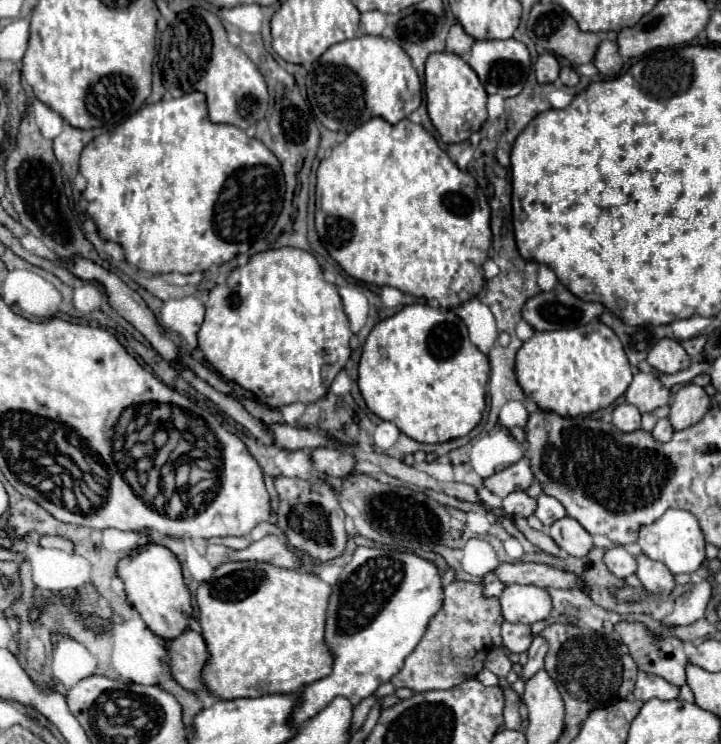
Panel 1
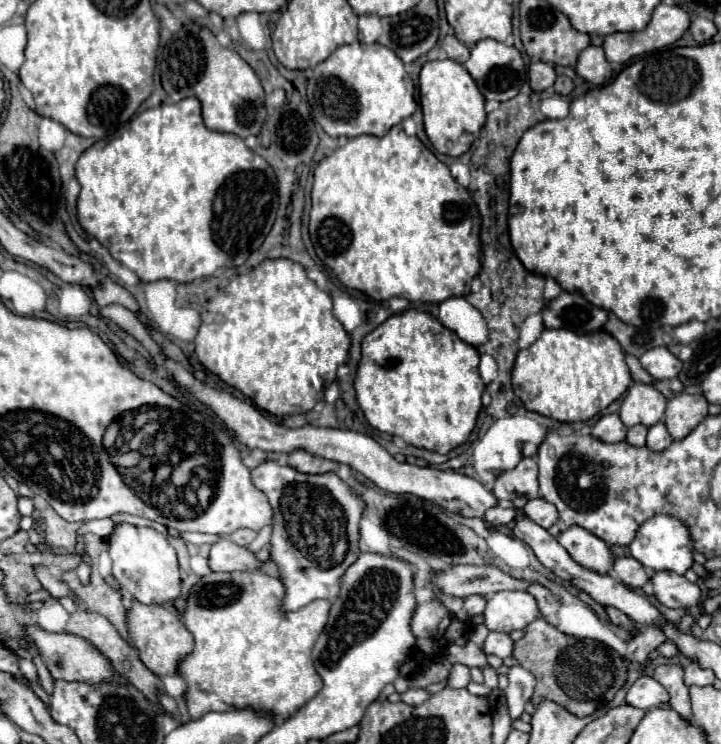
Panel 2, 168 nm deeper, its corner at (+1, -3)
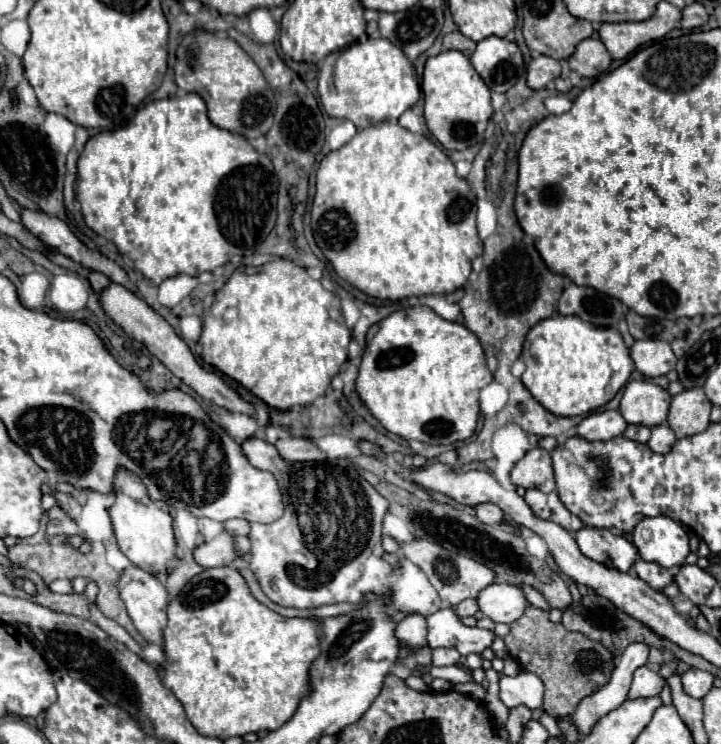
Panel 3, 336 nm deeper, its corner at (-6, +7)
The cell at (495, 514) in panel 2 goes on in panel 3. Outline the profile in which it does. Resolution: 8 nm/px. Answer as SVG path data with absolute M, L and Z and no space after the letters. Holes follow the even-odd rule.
M482 504L476 506L476 518L486 524L500 524L504 520L504 512L496 504Z

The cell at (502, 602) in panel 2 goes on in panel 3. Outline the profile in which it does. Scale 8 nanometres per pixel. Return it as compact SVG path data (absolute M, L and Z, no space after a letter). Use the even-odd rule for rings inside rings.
M490 584L478 594L478 606L484 616L494 622L512 624L530 606L522 588L514 584Z

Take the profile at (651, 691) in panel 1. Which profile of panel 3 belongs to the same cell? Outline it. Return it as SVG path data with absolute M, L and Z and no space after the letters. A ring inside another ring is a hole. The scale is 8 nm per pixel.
M640 666L634 672L634 680L630 686L628 698L642 698L642 696L658 696L660 690L666 686L666 680L652 668Z

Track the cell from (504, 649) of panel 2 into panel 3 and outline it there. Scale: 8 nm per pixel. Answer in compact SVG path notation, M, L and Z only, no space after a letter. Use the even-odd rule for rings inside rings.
M442 608L434 612L428 622L428 644L432 648L458 648L462 656L468 656L470 652L482 654L486 648L492 646L496 634L494 630L480 630L480 628L468 628L458 618L454 608Z

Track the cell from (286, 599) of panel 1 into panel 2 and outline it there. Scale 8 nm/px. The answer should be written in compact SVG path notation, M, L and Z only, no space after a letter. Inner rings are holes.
M261 572L207 574L191 588L183 624L193 634L195 646L183 660L179 660L177 666L179 676L187 684L185 704L191 720L197 720L211 710L225 712L243 708L269 712L275 718L287 720L319 692L323 682L311 664L311 650L327 624L331 606L327 600L315 600L297 612L285 614L279 610L283 594L283 582Z

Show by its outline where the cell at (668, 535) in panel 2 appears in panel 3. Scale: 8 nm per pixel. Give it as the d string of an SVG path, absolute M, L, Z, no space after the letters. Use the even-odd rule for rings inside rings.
M664 514L642 518L632 532L632 540L642 560L656 562L664 568L682 566L690 554L686 530L680 522Z

